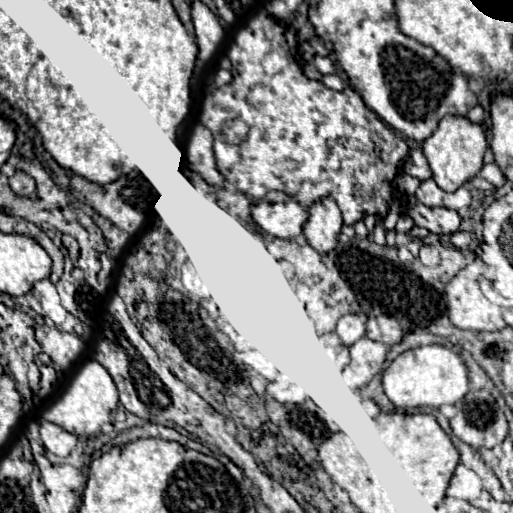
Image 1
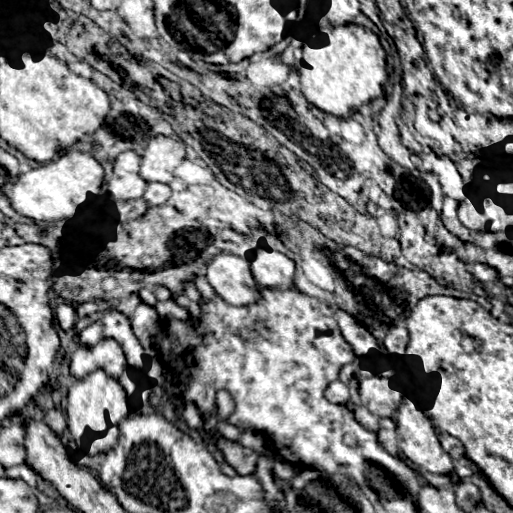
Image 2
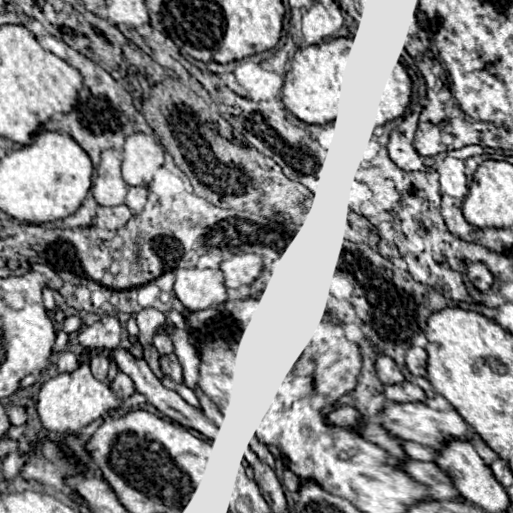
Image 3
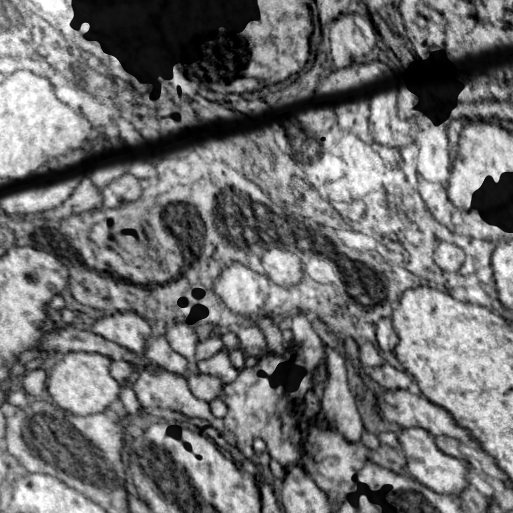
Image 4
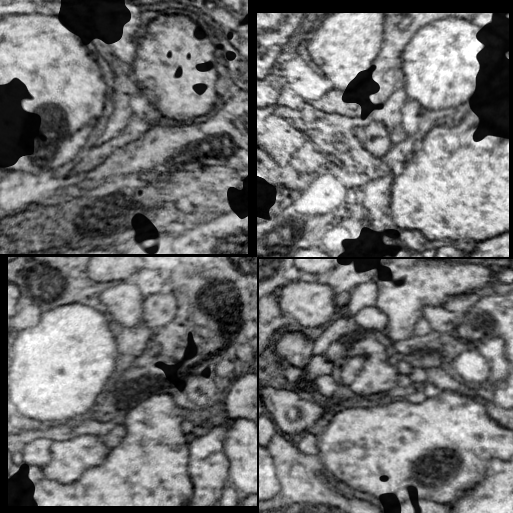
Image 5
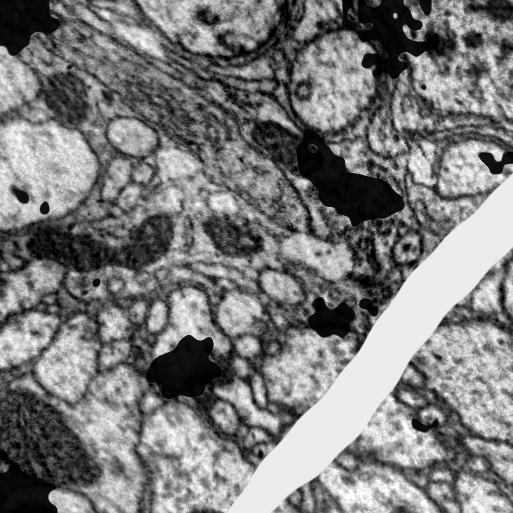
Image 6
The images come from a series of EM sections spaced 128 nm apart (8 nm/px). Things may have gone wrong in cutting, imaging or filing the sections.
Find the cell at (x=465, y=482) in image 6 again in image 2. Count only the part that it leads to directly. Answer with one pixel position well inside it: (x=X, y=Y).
(x=416, y=439)

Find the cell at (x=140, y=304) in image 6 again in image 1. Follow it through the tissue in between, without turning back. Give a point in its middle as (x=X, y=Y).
(x=416, y=163)

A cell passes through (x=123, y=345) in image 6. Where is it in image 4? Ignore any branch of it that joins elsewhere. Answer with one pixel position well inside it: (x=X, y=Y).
(x=120, y=370)

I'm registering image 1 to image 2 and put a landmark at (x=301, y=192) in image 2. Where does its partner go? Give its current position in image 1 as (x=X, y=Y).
(x=163, y=318)

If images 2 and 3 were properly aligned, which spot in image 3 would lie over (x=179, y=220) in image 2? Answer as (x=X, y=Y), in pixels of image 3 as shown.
(x=153, y=232)

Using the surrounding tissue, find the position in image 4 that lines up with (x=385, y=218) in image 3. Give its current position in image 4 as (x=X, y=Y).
(x=362, y=204)

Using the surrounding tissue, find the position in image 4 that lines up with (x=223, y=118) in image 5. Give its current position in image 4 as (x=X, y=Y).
(x=328, y=128)

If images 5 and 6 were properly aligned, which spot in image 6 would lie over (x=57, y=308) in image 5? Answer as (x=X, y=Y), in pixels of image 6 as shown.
(x=71, y=133)

